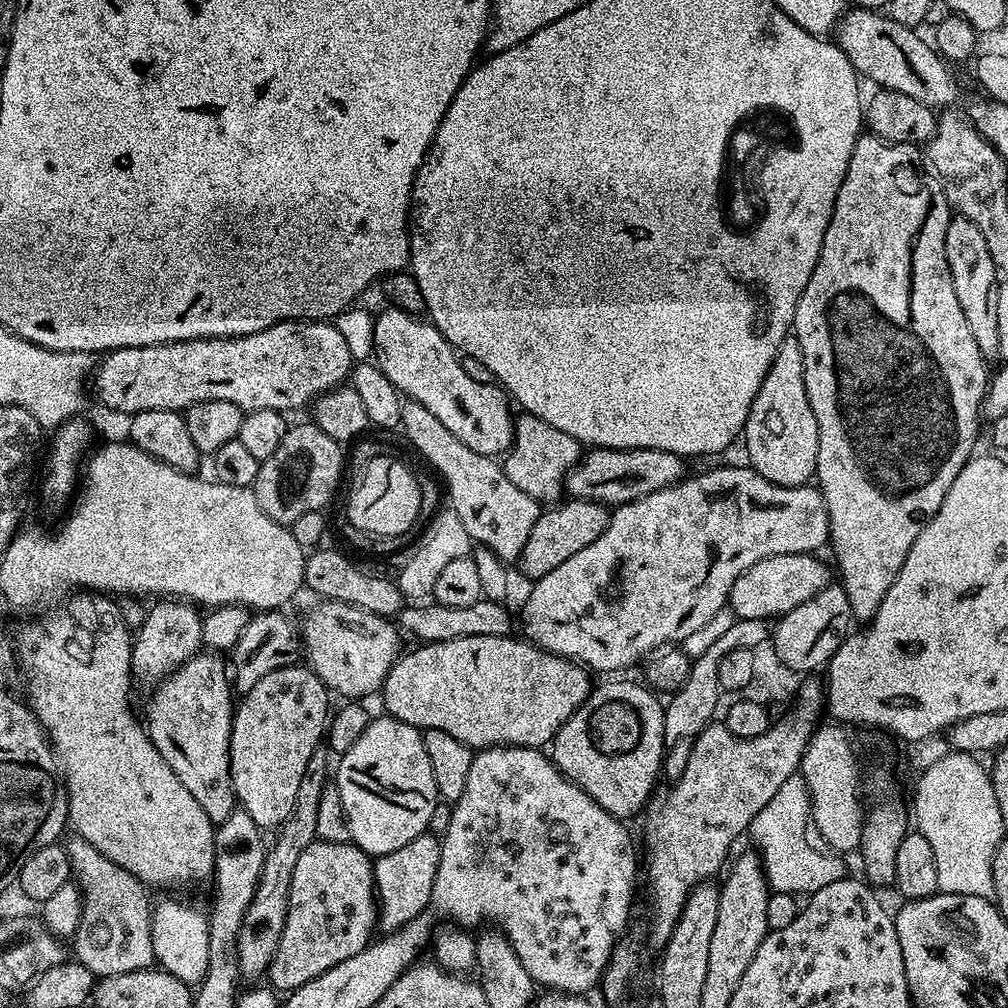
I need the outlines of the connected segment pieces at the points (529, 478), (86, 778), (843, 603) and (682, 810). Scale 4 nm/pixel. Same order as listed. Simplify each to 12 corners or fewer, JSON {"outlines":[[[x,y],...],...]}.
{"outlines":[[[524,412],[506,478],[538,502],[565,495],[582,445]],[[76,594],[14,636],[77,837],[145,886],[212,820],[128,709],[133,633]],[[832,582],[779,617],[770,639],[801,674],[823,669],[853,624]],[[801,679],[758,737],[702,730],[643,813],[648,940],[729,859],[826,708]]]}

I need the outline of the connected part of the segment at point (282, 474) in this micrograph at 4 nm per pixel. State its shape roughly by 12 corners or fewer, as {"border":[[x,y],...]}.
{"border":[[293,423],[251,490],[290,526],[327,509],[342,446]]}

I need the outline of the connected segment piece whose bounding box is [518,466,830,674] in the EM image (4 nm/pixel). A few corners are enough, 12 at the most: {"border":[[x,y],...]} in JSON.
{"border":[[707,469],[706,524],[635,500],[531,581],[523,639],[620,674],[819,553],[819,487]]}

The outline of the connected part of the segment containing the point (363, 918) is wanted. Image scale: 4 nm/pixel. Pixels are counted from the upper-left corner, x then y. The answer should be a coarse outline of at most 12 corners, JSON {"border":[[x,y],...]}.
{"border":[[317,838],[266,973],[277,993],[368,947],[370,857]]}

